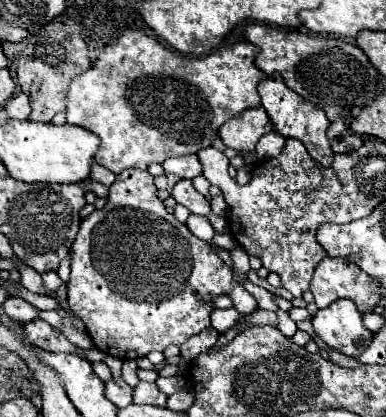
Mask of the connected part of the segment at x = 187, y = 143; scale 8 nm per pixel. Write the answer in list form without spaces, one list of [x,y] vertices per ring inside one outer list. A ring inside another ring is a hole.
[[[128,29],[114,45],[106,47],[94,67],[72,79],[66,105],[68,123],[80,125],[100,137],[100,151],[96,151],[94,159],[114,175],[130,167],[146,169],[150,163],[162,163],[166,157],[198,153],[202,147],[214,143],[222,123],[244,109],[260,105],[256,85],[266,75],[254,65],[256,53],[252,43],[238,41],[230,47],[220,47],[216,53],[194,59],[178,51],[172,53],[142,31]]]

